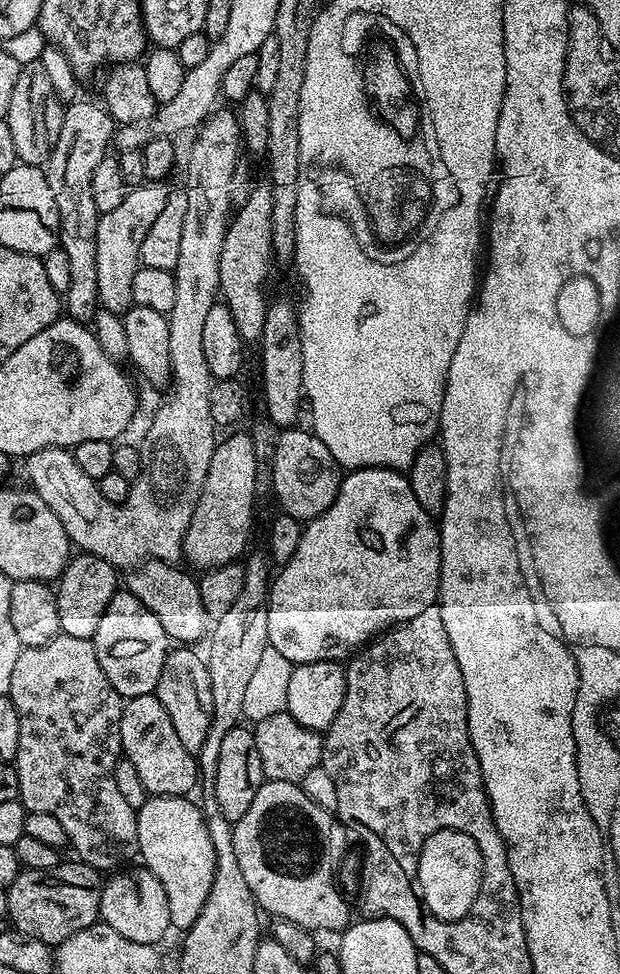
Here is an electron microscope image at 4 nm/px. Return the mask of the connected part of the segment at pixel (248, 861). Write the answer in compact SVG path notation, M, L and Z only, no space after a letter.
M264 780L259 790L254 794L254 800L250 803L249 810L239 821L233 823L232 833L234 834L234 855L238 858L238 866L242 870L242 875L246 877L246 886L250 886L257 905L259 905L267 915L269 912L269 917L277 920L298 922L298 926L307 928L316 934L321 934L320 932L336 931L336 933L339 933L341 930L348 927L350 923L348 904L344 901L344 896L340 893L339 886L336 885L335 874L332 873L336 868L336 859L344 852L344 836L346 837L346 829L331 811L323 809L320 805L316 805L311 798L306 795L299 783L291 784L290 782L278 782L277 780Z

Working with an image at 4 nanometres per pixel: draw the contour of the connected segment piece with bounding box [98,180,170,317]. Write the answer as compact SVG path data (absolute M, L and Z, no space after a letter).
M145 180L136 188L130 188L126 198L114 210L103 213L98 222L98 298L100 308L123 317L133 308L134 274L141 268L140 251L150 226L166 207L170 188L163 180Z

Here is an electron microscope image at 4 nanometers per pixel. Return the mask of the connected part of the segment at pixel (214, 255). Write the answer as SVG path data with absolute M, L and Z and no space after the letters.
M221 110L212 112L194 137L196 141L192 144L192 157L188 160L188 184L186 183L184 188L186 222L182 226L178 266L174 269L174 310L166 313L170 326L168 357L172 367L172 383L166 392L168 397L161 402L160 409L153 414L152 421L144 432L144 441L139 441L141 468L136 480L132 481L130 494L122 504L106 502L106 498L100 496L97 481L82 474L78 462L66 448L43 448L23 461L24 468L28 471L27 483L32 491L38 494L38 498L42 498L42 502L46 502L50 510L54 510L58 522L62 522L62 530L66 530L69 541L75 547L77 544L81 553L109 560L117 570L131 569L143 564L145 560L176 562L183 557L184 535L190 526L190 518L194 514L200 492L206 482L206 474L210 470L210 458L214 458L214 450L218 443L218 429L210 418L210 390L214 381L210 374L210 366L206 366L202 333L210 306L214 306L220 296L218 258L222 258L222 238L226 238L230 211L234 206L228 189L236 161L242 156L242 137L237 117L233 113L231 116L230 113Z

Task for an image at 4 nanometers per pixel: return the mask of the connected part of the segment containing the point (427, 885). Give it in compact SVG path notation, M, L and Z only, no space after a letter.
M436 828L436 832L420 836L420 848L412 852L412 864L404 868L404 876L408 876L408 884L412 884L408 896L416 900L416 912L424 916L424 924L464 924L464 919L476 910L480 892L484 892L484 848L480 848L480 840L476 840L468 828Z

